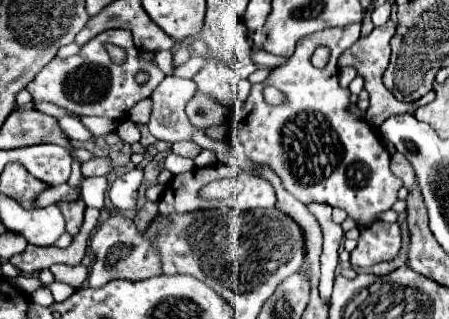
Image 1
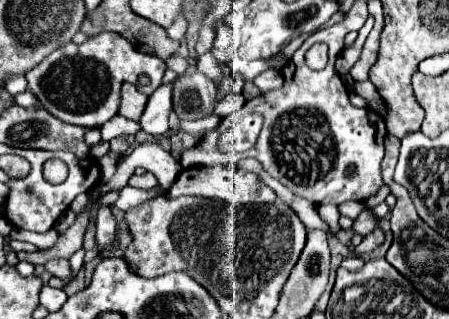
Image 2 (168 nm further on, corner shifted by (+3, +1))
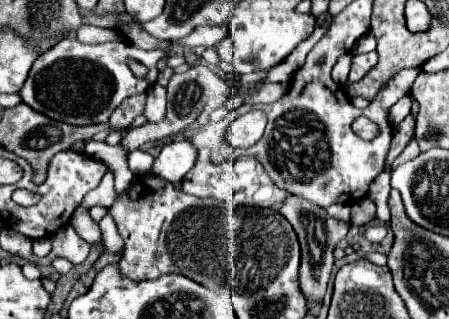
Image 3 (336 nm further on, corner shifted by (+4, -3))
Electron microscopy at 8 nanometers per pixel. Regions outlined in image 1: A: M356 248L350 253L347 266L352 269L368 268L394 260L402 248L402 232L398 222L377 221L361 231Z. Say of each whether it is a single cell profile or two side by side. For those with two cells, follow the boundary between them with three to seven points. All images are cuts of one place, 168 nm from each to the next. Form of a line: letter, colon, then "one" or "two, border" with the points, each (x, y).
A: one

